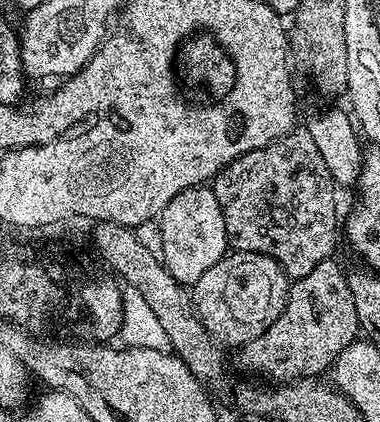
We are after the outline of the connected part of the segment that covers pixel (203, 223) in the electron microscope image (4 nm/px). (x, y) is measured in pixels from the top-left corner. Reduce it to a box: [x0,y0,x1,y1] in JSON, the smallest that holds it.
[160,186,226,286]

